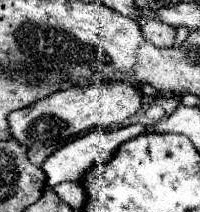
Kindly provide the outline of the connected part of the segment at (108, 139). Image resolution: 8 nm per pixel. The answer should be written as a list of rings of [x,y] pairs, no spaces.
[[[131,124],[127,128],[119,128],[119,130],[91,130],[87,132],[85,136],[65,144],[63,148],[59,148],[55,154],[51,154],[45,162],[43,162],[43,172],[47,176],[47,184],[49,186],[55,186],[59,182],[81,182],[81,178],[85,176],[85,172],[89,168],[93,168],[95,164],[101,164],[101,162],[109,162],[115,152],[117,152],[117,146],[121,146],[123,142],[139,136],[145,132],[145,126],[143,124]]]

